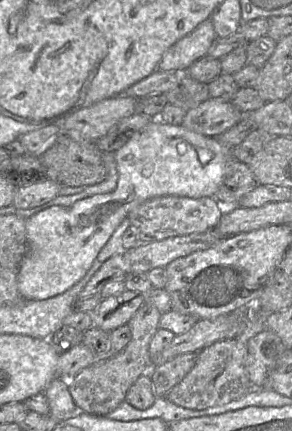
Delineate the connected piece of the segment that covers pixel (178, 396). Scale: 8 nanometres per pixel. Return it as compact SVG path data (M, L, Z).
M236 338L222 339L197 353L194 367L165 395L174 404L192 410L203 410L224 405L246 396L254 388L247 369L246 343Z

